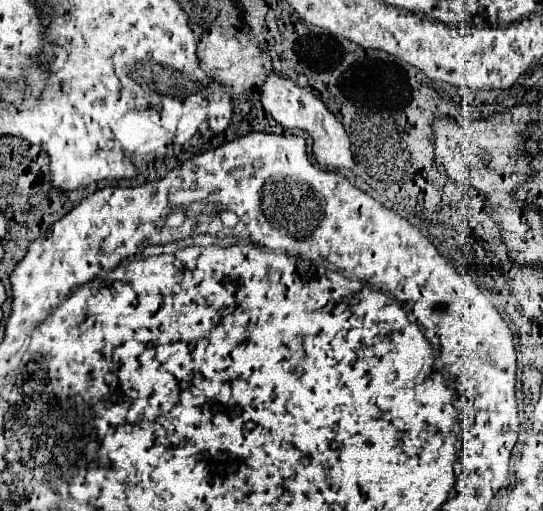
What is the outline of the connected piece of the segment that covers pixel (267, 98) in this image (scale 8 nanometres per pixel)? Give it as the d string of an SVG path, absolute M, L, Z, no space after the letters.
M272 71L266 79L266 83L262 85L260 99L262 99L266 113L270 113L280 125L284 125L286 129L302 129L312 137L314 157L318 159L320 167L324 167L324 169L328 169L328 167L340 167L340 169L354 167L354 157L350 151L350 141L348 141L348 135L344 131L344 125L334 117L334 113L326 107L326 103L320 97L312 95L308 89L300 87L298 83L294 83L286 75Z

